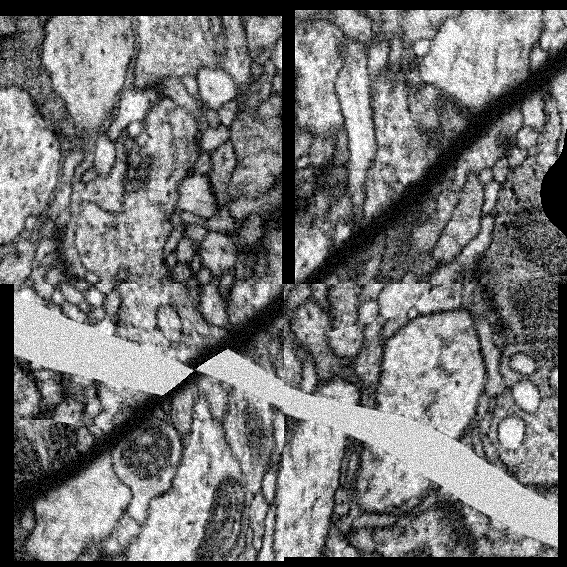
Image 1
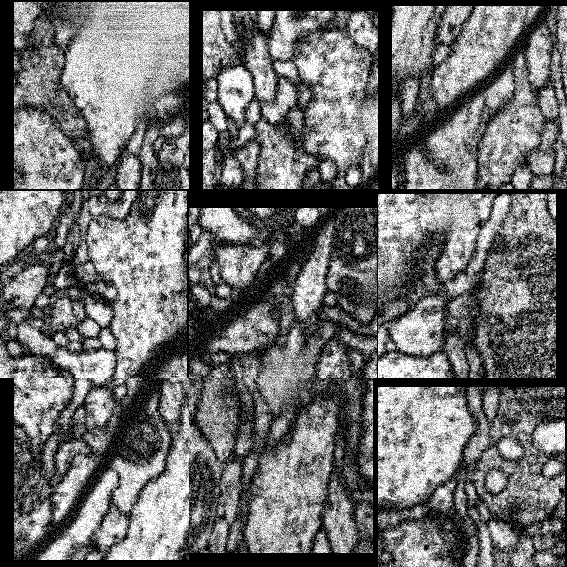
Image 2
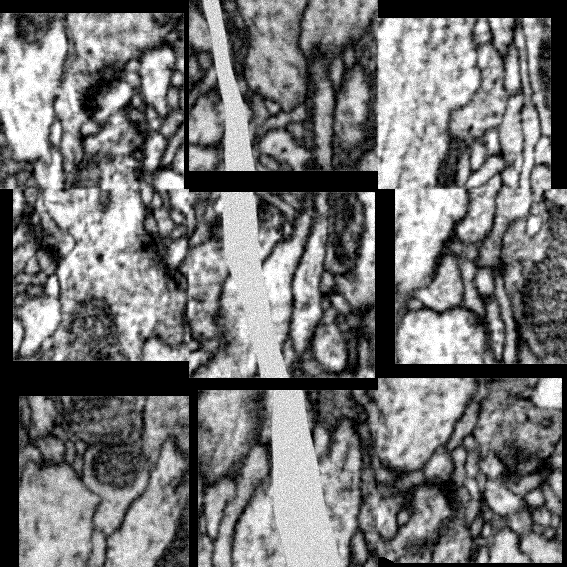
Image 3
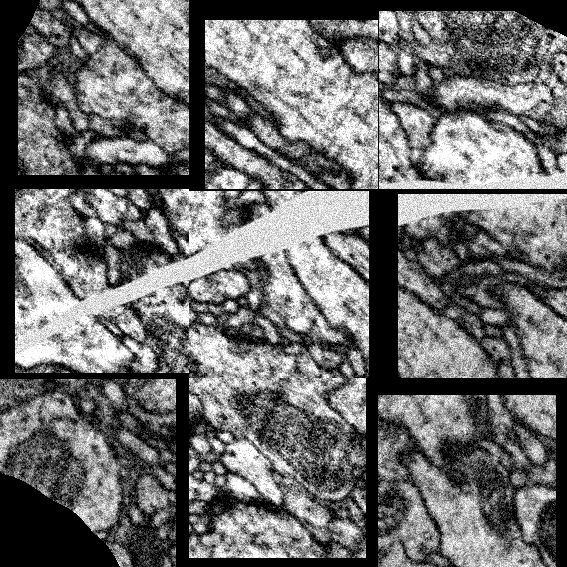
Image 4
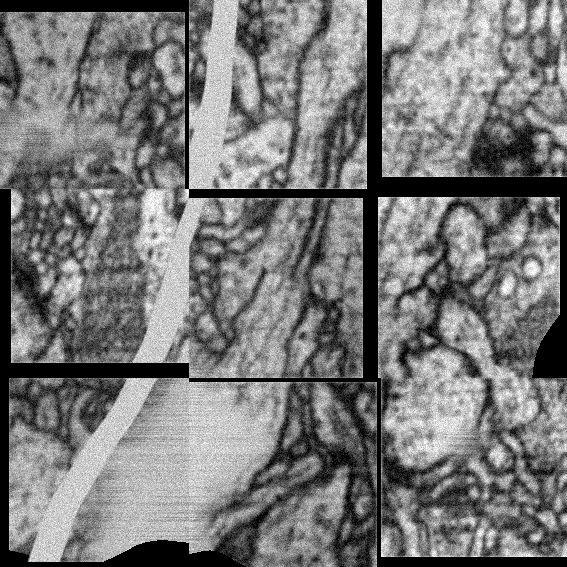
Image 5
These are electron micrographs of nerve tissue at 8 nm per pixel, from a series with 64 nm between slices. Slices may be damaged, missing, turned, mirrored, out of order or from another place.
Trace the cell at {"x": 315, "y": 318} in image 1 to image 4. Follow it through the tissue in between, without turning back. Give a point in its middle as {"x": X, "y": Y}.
{"x": 440, "y": 260}

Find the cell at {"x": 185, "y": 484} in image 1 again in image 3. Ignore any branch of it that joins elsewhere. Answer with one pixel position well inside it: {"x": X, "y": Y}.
{"x": 164, "y": 538}

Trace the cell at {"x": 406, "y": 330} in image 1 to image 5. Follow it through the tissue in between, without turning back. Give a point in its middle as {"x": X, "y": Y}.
{"x": 431, "y": 413}

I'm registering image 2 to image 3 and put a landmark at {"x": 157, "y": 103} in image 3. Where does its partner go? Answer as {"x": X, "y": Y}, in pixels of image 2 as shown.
{"x": 232, "y": 126}

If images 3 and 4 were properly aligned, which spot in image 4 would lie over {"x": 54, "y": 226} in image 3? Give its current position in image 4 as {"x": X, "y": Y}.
{"x": 170, "y": 417}

